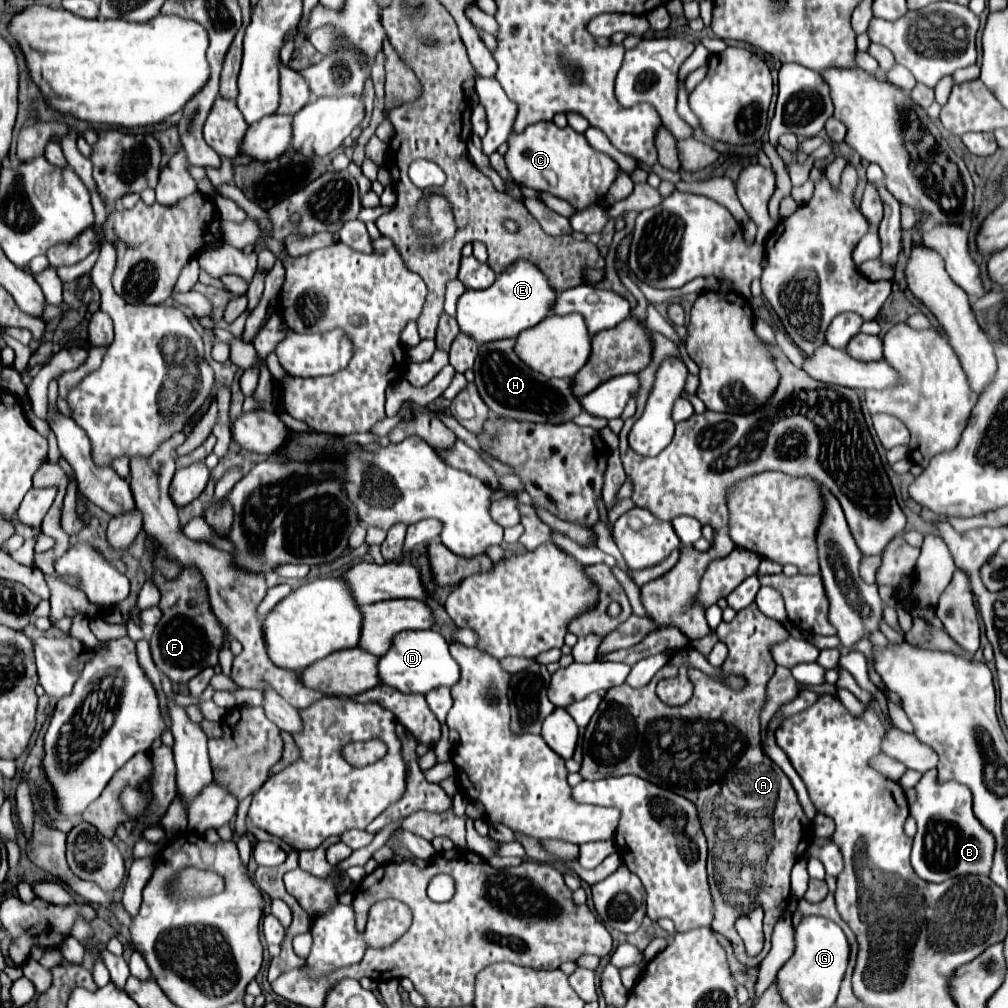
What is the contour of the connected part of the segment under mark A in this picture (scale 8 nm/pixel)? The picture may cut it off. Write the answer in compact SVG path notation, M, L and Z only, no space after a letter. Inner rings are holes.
M756 602L740 610L732 622L722 622L718 626L718 636L724 636L724 644L728 646L728 658L722 665L726 674L742 676L746 680L746 688L742 692L734 692L726 688L722 682L716 682L702 674L698 668L688 668L690 680L694 684L694 696L690 702L682 706L668 706L660 702L656 696L656 684L662 679L676 676L676 666L666 666L650 680L650 684L642 688L630 686L614 686L606 692L600 702L594 718L590 720L584 732L584 758L580 776L584 780L600 780L608 776L624 776L634 774L656 786L668 788L688 800L692 800L698 808L698 816L702 822L702 830L708 838L708 864L710 864L710 890L714 900L714 920L712 930L726 936L736 952L736 958L746 966L758 966L770 950L770 936L776 920L790 900L790 870L794 862L804 854L814 838L812 822L804 816L798 796L788 780L788 776L774 766L774 762L762 752L760 746L760 710L766 698L766 684L774 674L774 660L770 648L776 642L784 642L790 634L786 628L764 616ZM756 908L764 908L764 936L766 944L758 956L748 956L744 950L744 942L736 932L736 920L740 914L748 914Z

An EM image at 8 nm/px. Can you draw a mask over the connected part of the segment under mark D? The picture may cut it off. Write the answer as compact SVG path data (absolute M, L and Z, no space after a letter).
M436 630L400 632L394 638L392 648L382 656L378 664L378 672L384 684L394 686L396 690L406 694L426 694L438 686L452 688L454 684L458 684L458 678L460 678L460 666L452 658L448 650L448 642Z

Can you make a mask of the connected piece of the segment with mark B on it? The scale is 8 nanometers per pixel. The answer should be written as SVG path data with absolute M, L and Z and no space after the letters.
M932 768L916 784L916 794L918 800L910 806L910 814L918 824L912 848L914 872L926 882L944 882L960 874L988 874L994 854L994 836L972 814L970 788L954 780L938 780L938 770Z

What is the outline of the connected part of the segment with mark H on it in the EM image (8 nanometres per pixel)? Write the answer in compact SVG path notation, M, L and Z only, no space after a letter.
M514 338L482 344L478 348L478 362L474 362L474 374L482 400L500 416L536 424L560 424L582 412L580 398L572 390L572 378L544 378L530 370L530 366L514 354Z

